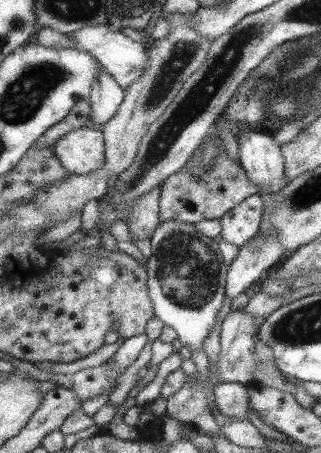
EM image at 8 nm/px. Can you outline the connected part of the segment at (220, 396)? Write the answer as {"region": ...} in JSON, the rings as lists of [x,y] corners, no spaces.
{"region":[[[223,382],[213,388],[217,410],[224,416],[248,419],[249,398],[247,385]]]}

